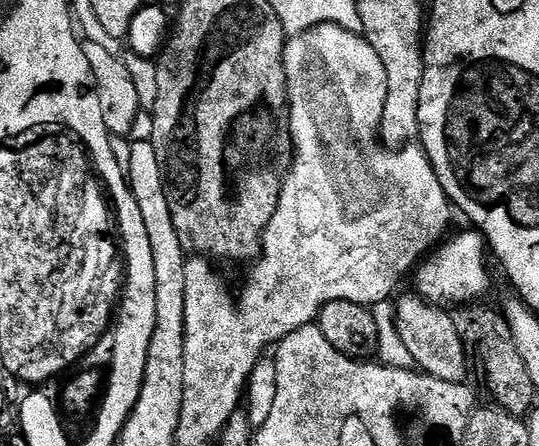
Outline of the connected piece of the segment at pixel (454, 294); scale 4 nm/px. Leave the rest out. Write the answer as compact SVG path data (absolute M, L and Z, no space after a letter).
M468 230L469 232L461 232L454 240L446 239L436 250L428 253L425 259L417 265L415 269L415 277L417 276L416 295L423 300L428 300L431 304L438 306L450 306L449 304L457 304L456 306L465 306L470 302L480 301L481 296L485 296L489 292L489 264L485 261L487 257L487 245L484 236L476 230Z

